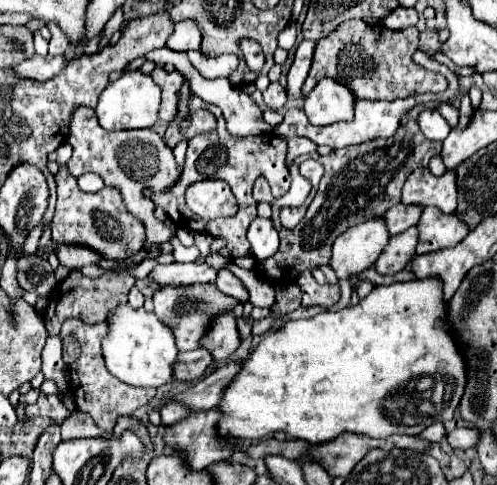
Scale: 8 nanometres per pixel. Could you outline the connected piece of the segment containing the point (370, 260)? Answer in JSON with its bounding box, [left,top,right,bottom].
[330,217,390,279]

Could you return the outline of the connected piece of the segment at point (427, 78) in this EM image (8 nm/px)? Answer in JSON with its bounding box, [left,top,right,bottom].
[302,19,448,101]

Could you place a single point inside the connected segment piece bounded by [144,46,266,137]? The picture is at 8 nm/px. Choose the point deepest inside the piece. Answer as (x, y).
(243, 117)

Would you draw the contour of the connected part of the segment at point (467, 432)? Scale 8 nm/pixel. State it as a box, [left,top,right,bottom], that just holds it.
[448,427,480,449]

